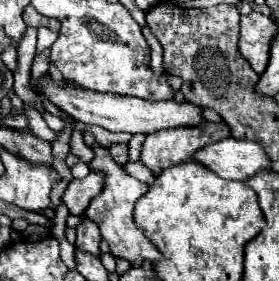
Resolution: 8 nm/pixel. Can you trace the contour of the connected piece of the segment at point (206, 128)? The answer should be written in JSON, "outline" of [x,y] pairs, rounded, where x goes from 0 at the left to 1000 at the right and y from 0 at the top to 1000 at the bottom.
{"outline":[[[753,431],[703,459],[581,459],[523,480],[502,573],[545,609],[545,623],[573,623],[573,609],[609,587],[674,573],[717,523],[774,509],[817,480],[824,459],[803,438]]]}

